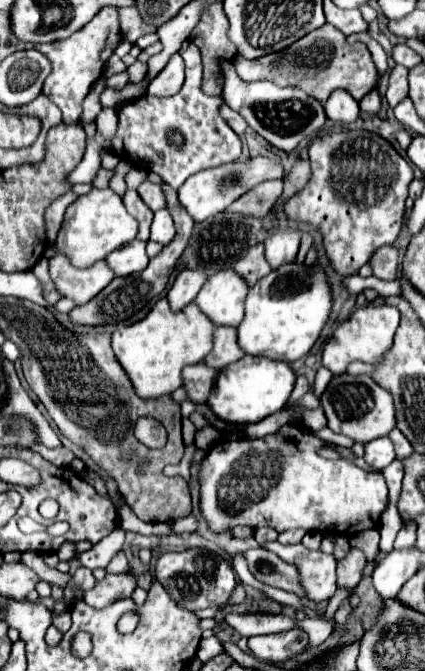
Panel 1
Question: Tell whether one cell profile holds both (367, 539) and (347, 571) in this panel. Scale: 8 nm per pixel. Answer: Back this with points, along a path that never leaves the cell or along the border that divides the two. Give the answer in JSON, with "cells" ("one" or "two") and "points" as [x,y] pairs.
{"cells":"two","points":[[351,547],[360,548],[360,550],[362,550],[362,552],[366,554],[367,559],[370,562]]}

